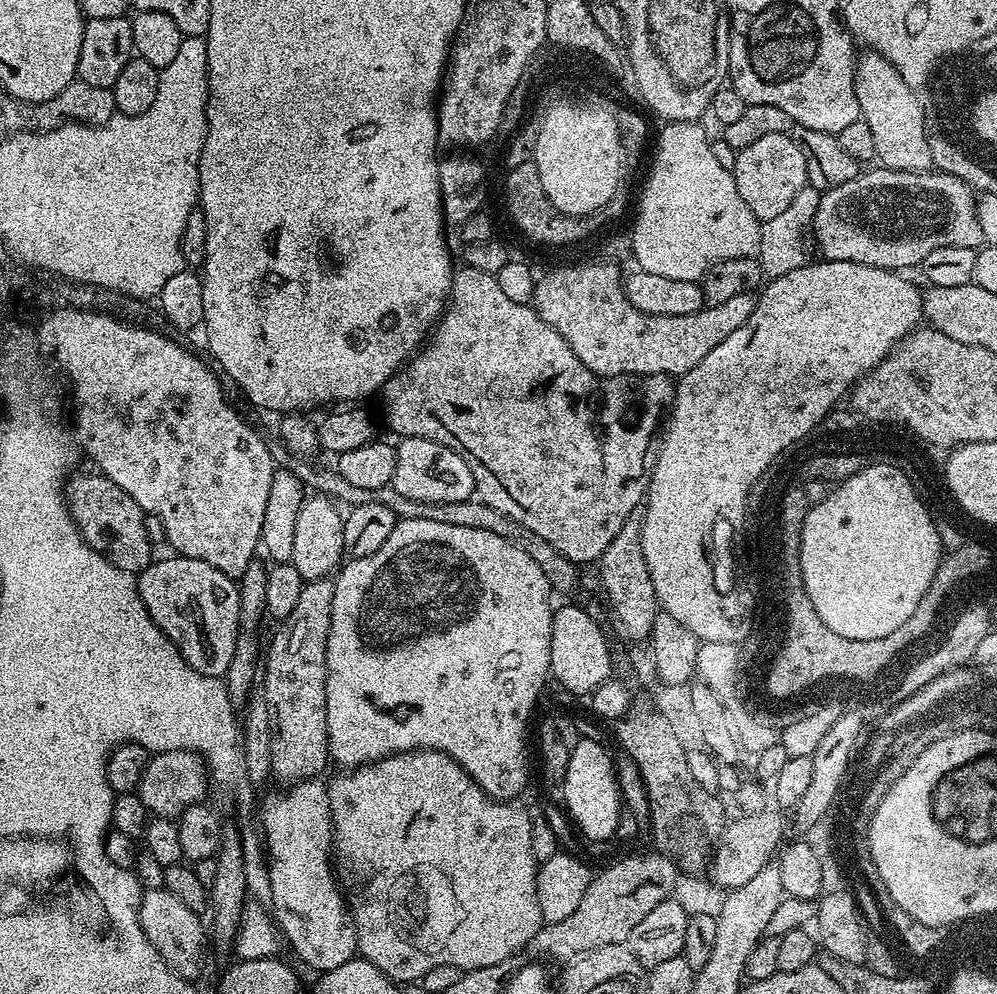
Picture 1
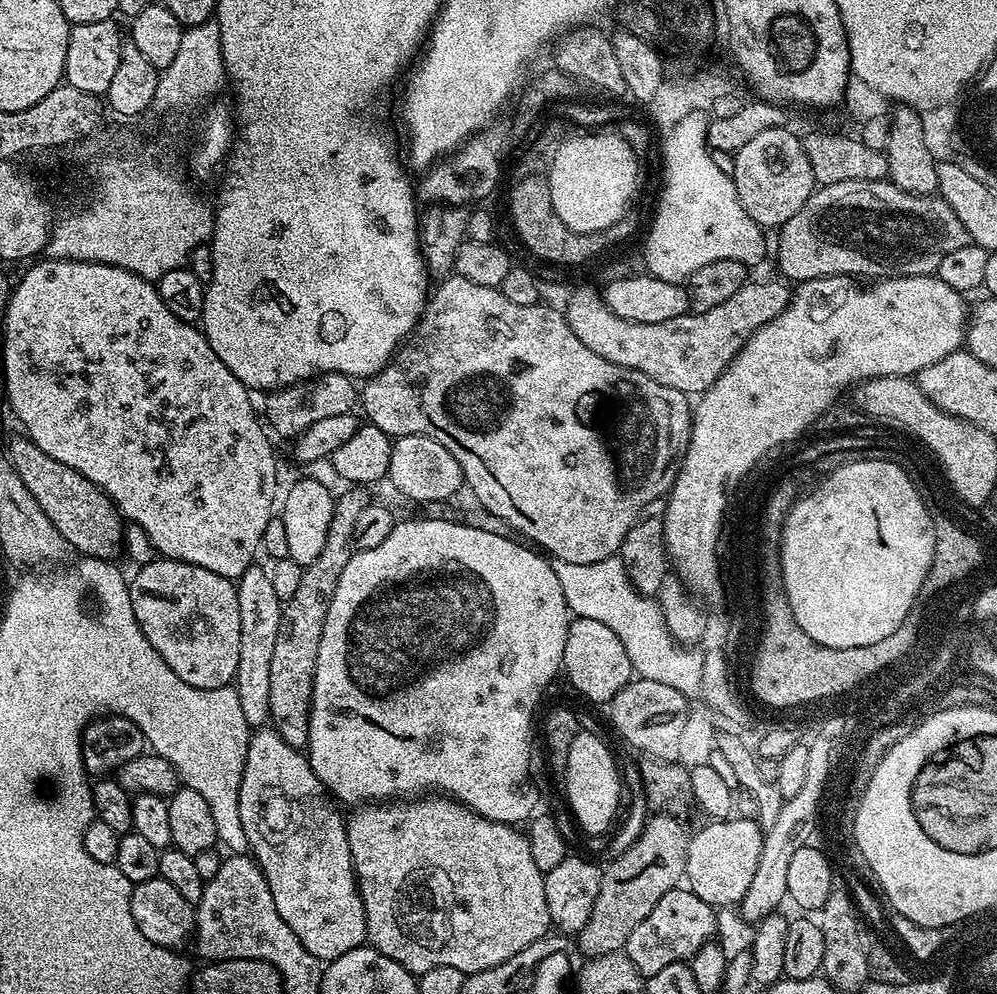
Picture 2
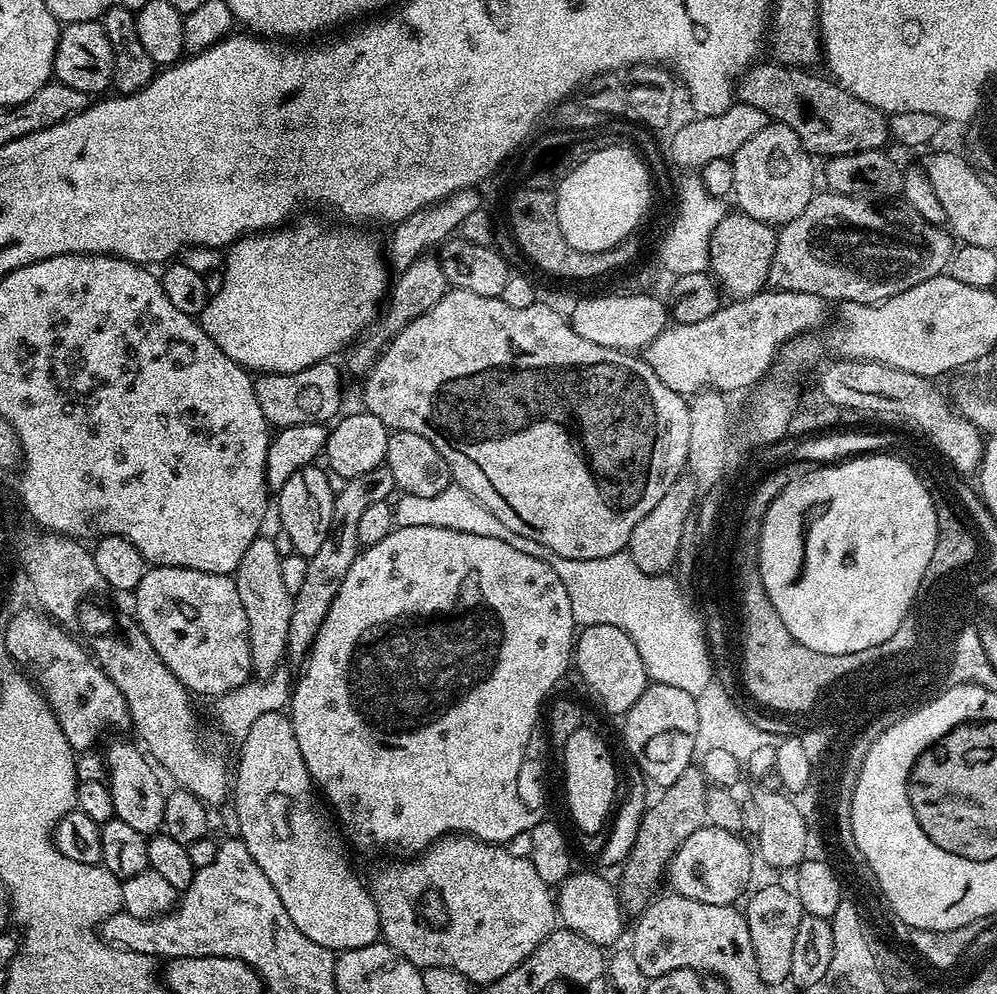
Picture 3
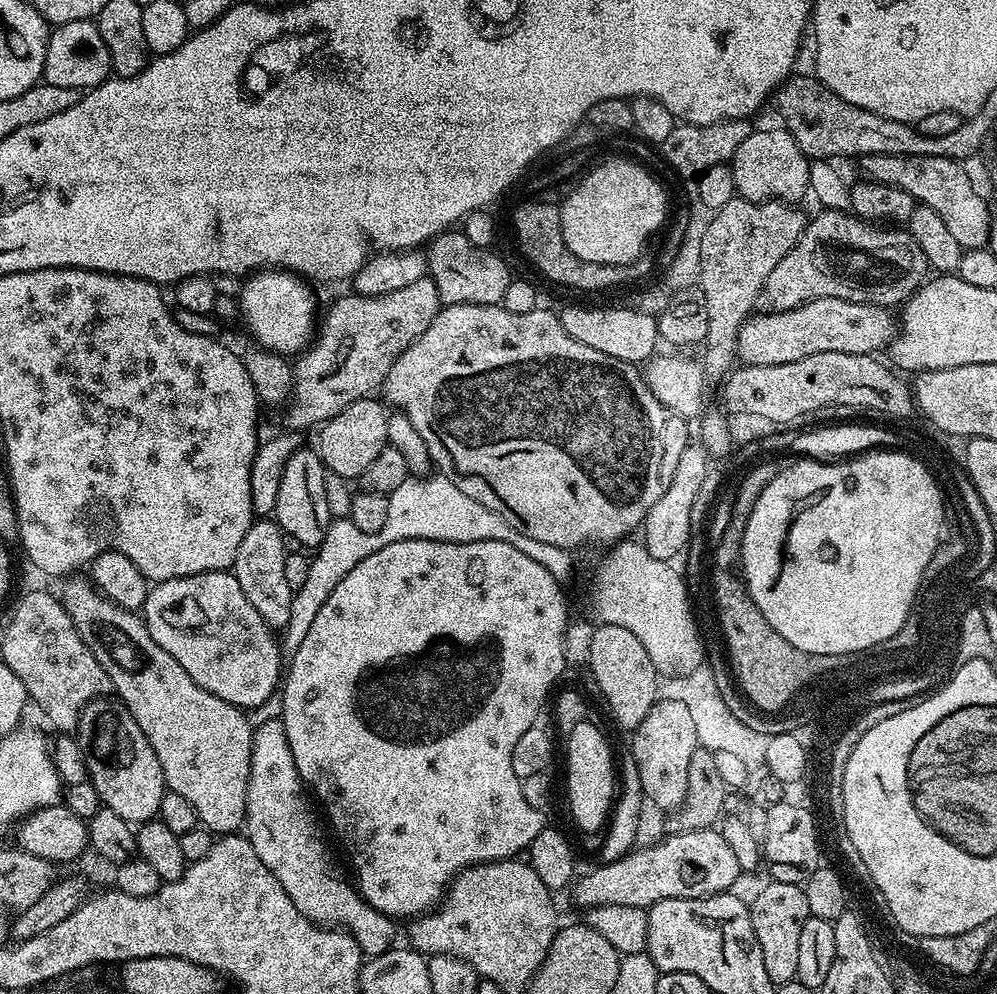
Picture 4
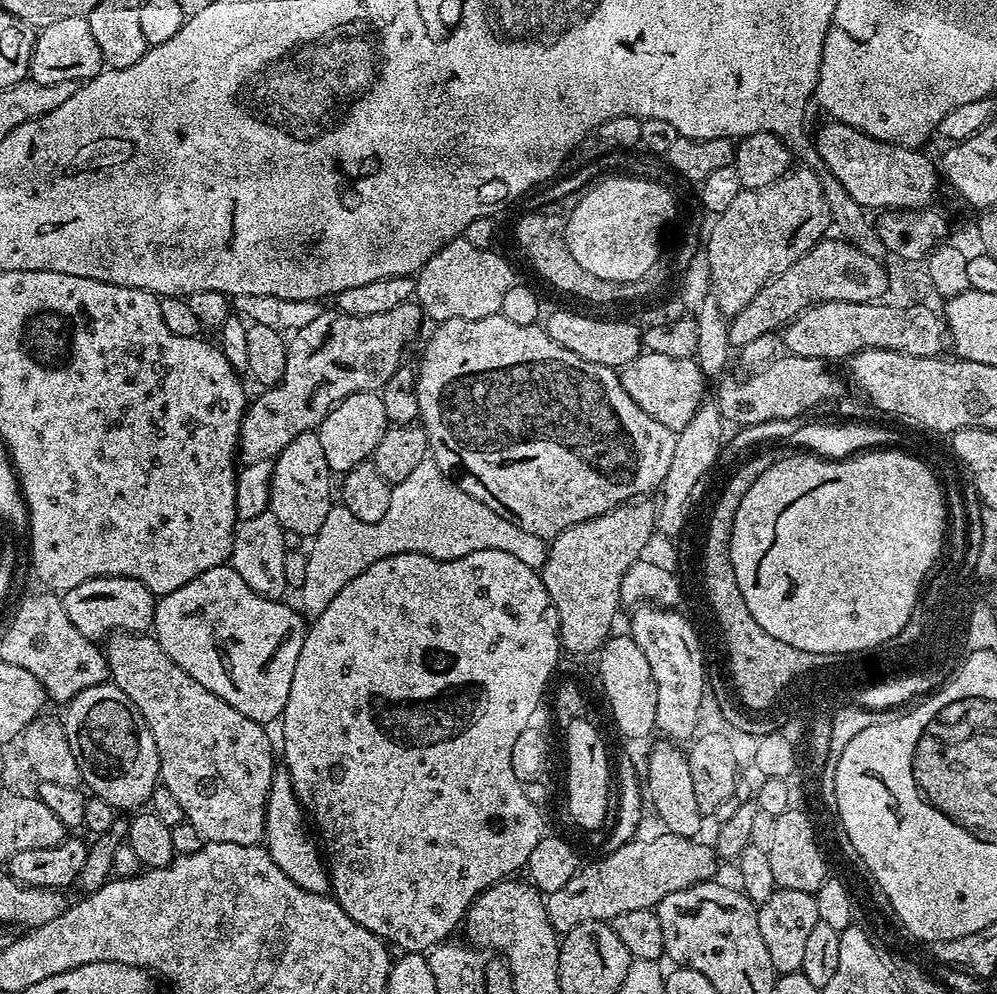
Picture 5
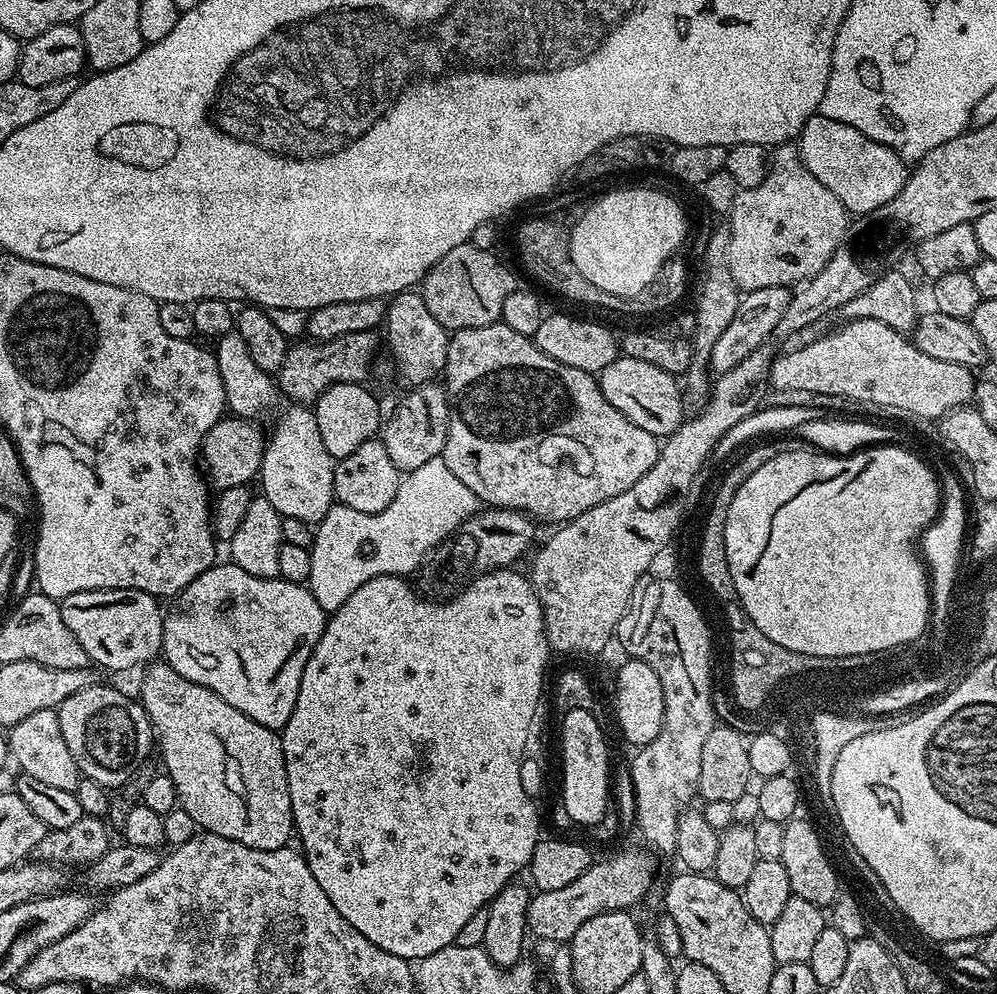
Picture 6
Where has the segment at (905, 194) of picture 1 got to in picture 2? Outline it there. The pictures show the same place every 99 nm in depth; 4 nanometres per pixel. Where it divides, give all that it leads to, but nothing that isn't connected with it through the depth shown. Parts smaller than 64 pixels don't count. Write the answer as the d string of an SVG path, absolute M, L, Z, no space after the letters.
M851 180L817 187L812 196L778 229L776 264L788 282L813 280L823 276L850 276L872 282L889 276L931 276L946 254L970 241L958 214L939 195L919 196L902 190L891 180Z

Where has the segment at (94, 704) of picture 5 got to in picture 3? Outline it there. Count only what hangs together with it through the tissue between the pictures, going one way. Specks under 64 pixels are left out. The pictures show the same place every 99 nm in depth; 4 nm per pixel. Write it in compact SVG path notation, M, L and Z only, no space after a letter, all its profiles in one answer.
M135 743L133 744L109 746L108 753L104 756L105 762L108 763L106 783L114 798L115 819L126 822L133 830L138 830L143 836L149 837L163 829L162 810L166 788L160 785L161 773L154 767L153 761Z

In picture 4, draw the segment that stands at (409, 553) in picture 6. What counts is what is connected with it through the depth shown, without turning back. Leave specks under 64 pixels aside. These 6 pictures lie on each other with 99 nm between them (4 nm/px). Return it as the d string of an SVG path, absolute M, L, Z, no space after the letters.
M424 474L419 478L410 478L398 486L388 496L390 514L386 518L386 526L374 534L365 534L354 526L354 522L347 518L333 519L328 525L324 541L315 549L314 555L308 561L308 577L302 586L295 589L290 602L290 622L282 629L282 648L285 653L291 654L302 646L302 638L310 631L310 622L318 610L330 598L334 586L362 562L362 558L370 558L374 550L382 550L382 546L390 546L390 542L402 542L410 538L422 538L423 540L437 540L438 542L478 542L479 540L497 540L498 542L510 542L514 550L522 550L534 562L540 562L556 580L564 582L572 572L573 553L567 549L546 542L537 542L526 534L518 534L506 518L494 514L482 502L474 502L470 494L462 494L454 482L439 474Z

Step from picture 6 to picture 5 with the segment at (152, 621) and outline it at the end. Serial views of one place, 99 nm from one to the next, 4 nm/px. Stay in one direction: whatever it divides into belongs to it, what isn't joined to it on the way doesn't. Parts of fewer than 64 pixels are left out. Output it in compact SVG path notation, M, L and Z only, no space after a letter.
M103 576L82 582L82 586L74 586L74 590L63 593L62 599L66 618L70 618L86 638L97 642L114 632L147 633L152 628L157 602L157 597L146 590L142 582L125 576Z

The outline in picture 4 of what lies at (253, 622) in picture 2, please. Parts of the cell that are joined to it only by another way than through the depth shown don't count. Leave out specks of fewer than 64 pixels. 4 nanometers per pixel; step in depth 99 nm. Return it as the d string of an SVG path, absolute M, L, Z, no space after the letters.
M257 519L250 530L246 530L242 546L238 546L234 565L234 574L238 578L238 586L242 586L242 594L250 598L250 606L262 614L264 621L273 630L282 630L290 622L290 602L294 591L290 582L286 582L288 553L283 549L283 536L275 519Z

